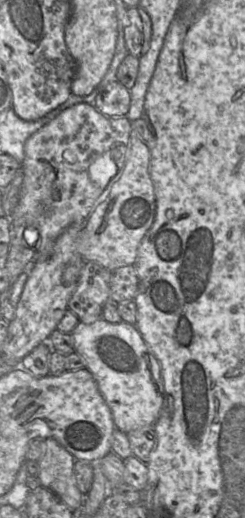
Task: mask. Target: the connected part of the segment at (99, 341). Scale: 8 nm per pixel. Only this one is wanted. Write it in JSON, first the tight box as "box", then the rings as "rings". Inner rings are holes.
{"box":[70,318,164,434],"rings":[[[102,318],[90,323],[80,321],[70,334],[74,341],[74,352],[83,359],[84,368],[96,380],[99,391],[110,408],[116,429],[127,434],[142,427],[153,426],[160,415],[164,400],[161,370],[159,362],[137,327],[123,321],[110,323]]]}

